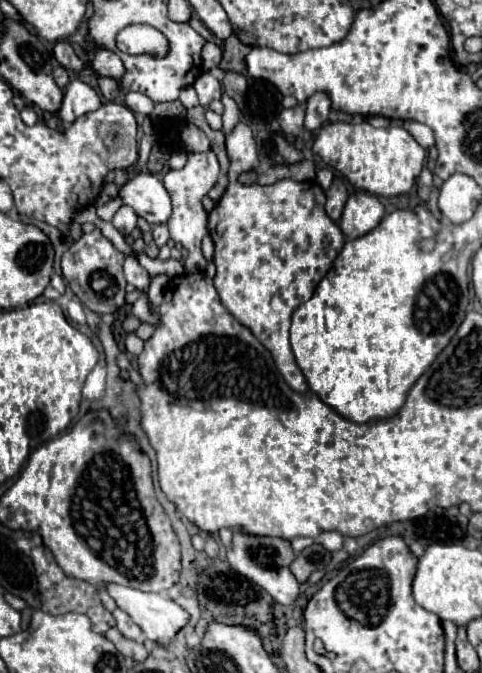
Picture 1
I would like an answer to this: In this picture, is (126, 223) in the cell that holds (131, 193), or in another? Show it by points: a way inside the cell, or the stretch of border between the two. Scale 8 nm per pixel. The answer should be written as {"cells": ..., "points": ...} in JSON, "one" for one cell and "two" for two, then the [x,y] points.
{"cells":"two","points":[[111,222],[113,220],[114,214],[123,205],[131,206],[136,211],[136,214],[140,217]]}

